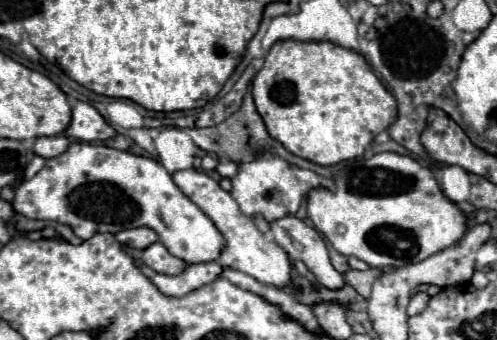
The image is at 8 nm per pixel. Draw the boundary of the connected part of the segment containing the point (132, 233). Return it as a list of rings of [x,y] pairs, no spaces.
[[[138,227],[138,229],[126,229],[126,231],[116,233],[116,239],[130,249],[140,249],[142,251],[142,249],[150,247],[152,243],[156,243],[158,235],[148,227]]]

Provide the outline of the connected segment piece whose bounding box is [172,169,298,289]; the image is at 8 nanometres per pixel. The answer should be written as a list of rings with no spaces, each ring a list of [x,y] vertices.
[[[186,169],[186,171],[176,171],[174,175],[174,183],[180,187],[180,191],[194,201],[216,225],[216,229],[224,235],[226,245],[218,257],[222,267],[230,267],[230,269],[238,269],[244,271],[248,275],[252,275],[256,281],[270,285],[270,287],[278,287],[278,289],[298,289],[292,281],[292,265],[290,265],[290,257],[284,251],[284,247],[280,247],[274,241],[268,241],[264,237],[264,233],[256,227],[256,223],[242,215],[238,203],[232,199],[232,195],[228,191],[224,191],[214,179],[210,179],[208,175],[194,171],[194,169]]]

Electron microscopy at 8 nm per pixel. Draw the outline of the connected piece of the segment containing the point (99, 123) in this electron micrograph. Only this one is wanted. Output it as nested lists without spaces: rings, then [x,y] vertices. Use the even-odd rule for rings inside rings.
[[[78,101],[72,107],[72,121],[70,127],[64,131],[64,135],[80,141],[106,141],[114,139],[116,131],[90,103]]]

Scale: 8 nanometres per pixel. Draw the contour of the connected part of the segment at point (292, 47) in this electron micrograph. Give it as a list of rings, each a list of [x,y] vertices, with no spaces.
[[[278,41],[264,57],[264,67],[252,83],[254,105],[266,123],[272,139],[280,141],[290,153],[308,159],[316,165],[336,165],[346,159],[364,155],[372,139],[384,131],[396,117],[396,99],[386,91],[364,57],[336,43],[300,43]]]

